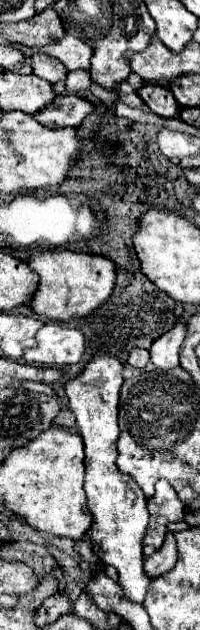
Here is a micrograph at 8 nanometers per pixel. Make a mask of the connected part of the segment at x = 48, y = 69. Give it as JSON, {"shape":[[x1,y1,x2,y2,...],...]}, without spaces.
{"shape":[[34,51,34,55,28,57,28,63,32,65,34,75,42,77,44,81,48,81,48,83,52,83,52,85,66,79,68,69,64,69,64,65,60,65,60,61,56,61,54,57,48,57,48,55,44,55,44,53]]}

